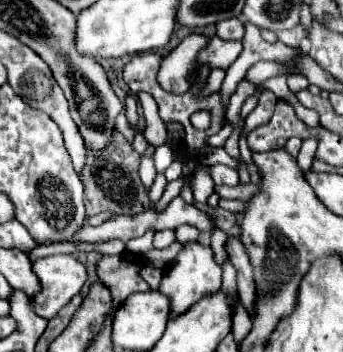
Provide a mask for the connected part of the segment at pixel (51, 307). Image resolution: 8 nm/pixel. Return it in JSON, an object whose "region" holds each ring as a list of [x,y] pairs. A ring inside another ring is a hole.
{"region":[[[66,254],[38,258],[34,272],[40,278],[42,292],[32,298],[32,304],[36,314],[46,320],[54,318],[88,280],[86,266]]]}

